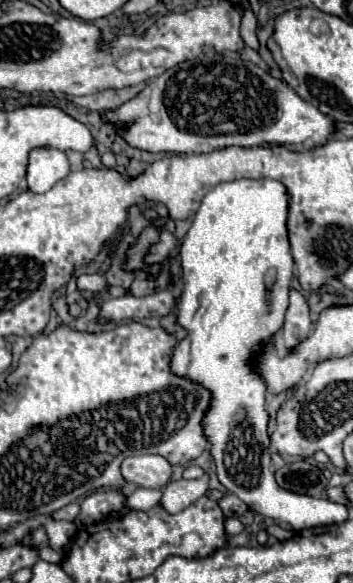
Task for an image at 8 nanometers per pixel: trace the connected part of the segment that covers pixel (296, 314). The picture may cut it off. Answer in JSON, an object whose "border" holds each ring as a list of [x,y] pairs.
{"border":[[[292,289],[290,307],[286,311],[286,319],[284,319],[284,327],[282,327],[286,347],[288,349],[296,347],[300,341],[304,341],[310,335],[310,331],[312,331],[312,319],[310,319],[308,303],[302,297],[302,293]]]}

